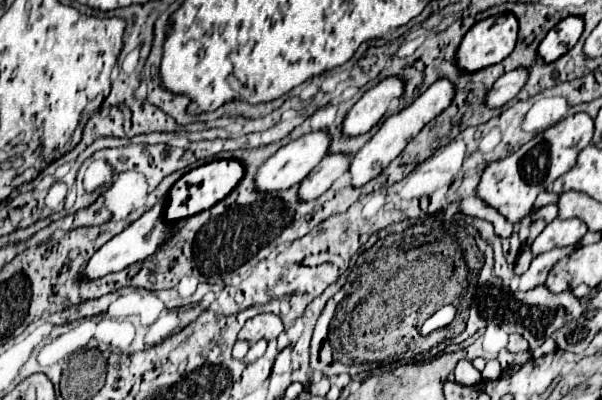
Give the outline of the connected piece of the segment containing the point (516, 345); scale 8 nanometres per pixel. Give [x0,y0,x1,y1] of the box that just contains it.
[507,334,529,352]

